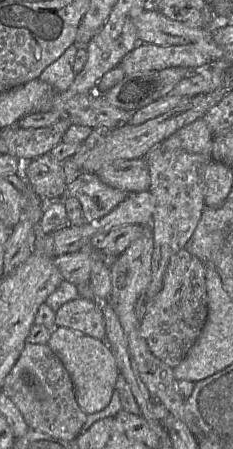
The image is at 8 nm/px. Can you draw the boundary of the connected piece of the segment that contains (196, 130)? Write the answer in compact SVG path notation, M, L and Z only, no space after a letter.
M203 118L182 127L161 144L168 150L182 149L189 153L209 156L212 145L212 134Z

